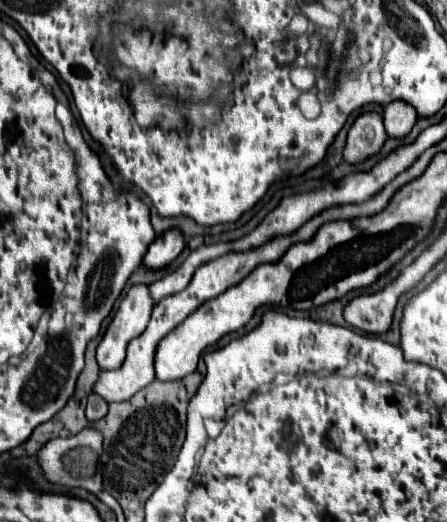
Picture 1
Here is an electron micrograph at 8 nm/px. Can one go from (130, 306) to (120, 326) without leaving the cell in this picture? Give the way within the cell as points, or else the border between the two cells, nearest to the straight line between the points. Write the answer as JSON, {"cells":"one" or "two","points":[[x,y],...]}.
{"cells":"one","points":[[126,315]]}

